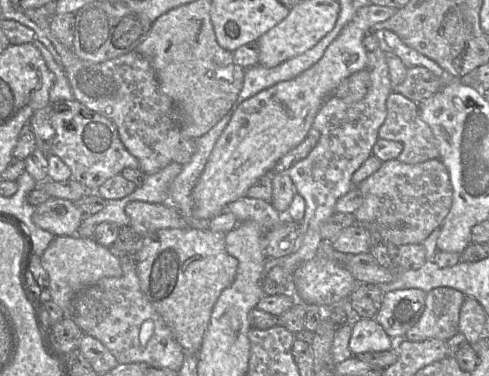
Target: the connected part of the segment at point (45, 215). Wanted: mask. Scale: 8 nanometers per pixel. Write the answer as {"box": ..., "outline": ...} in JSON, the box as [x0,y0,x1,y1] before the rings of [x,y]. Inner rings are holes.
{"box":[33,198,85,236],"outline":[[[49,198],[35,206],[33,222],[40,228],[56,236],[77,233],[85,214],[70,200]]]}

